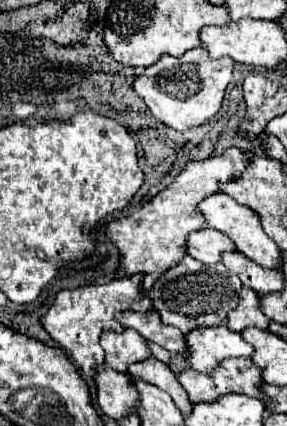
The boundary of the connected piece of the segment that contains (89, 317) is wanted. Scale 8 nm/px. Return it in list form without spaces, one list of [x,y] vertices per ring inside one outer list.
[[[133,274],[127,278],[117,278],[107,284],[90,284],[73,290],[61,290],[55,298],[55,304],[51,310],[41,318],[45,330],[51,334],[51,338],[73,356],[77,366],[85,376],[93,378],[93,370],[103,364],[105,354],[101,350],[99,338],[101,332],[113,330],[121,332],[125,330],[121,324],[117,324],[115,314],[133,310],[133,312],[151,312],[153,304],[149,294],[143,290],[143,274]]]

